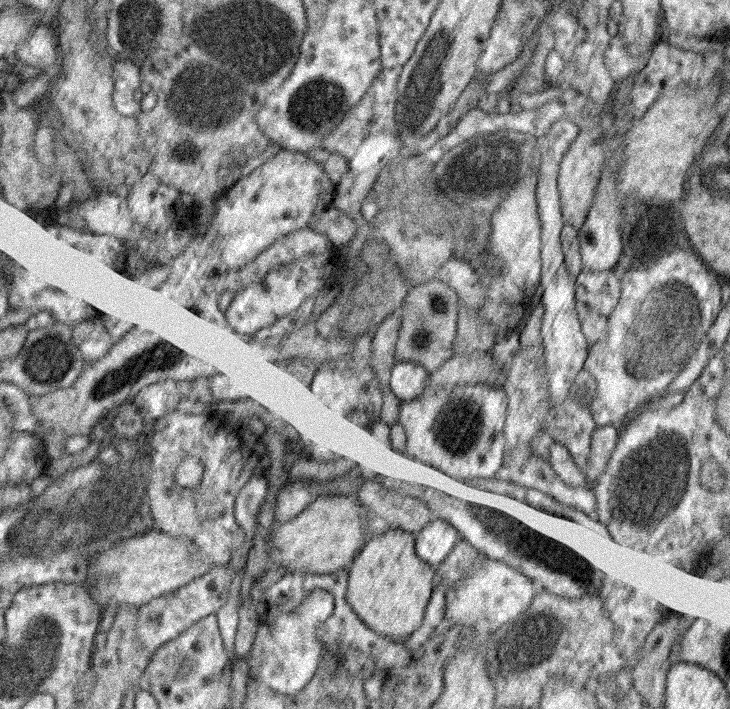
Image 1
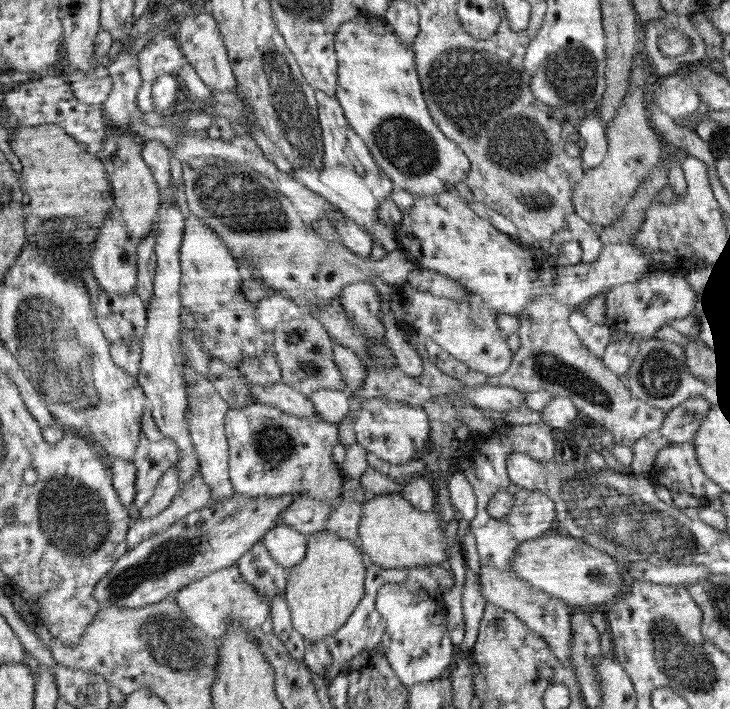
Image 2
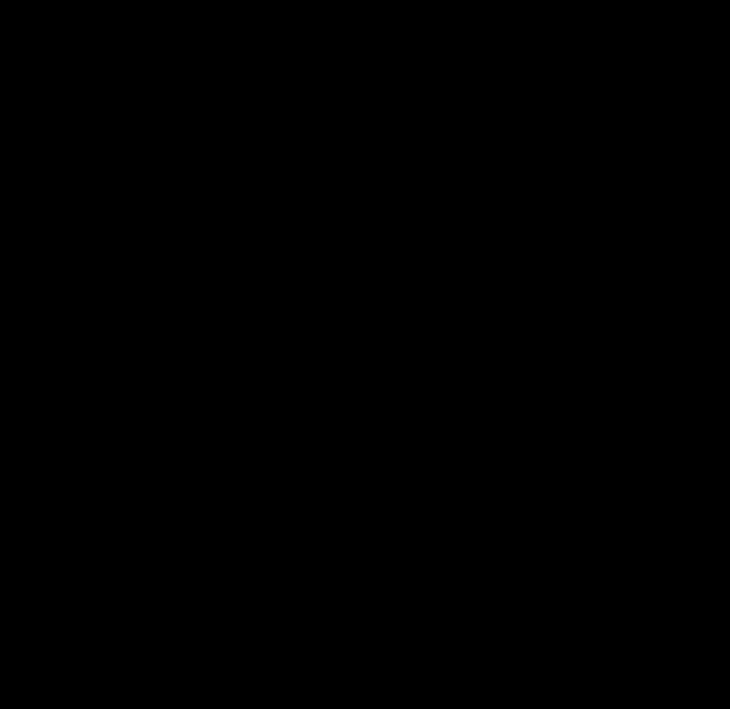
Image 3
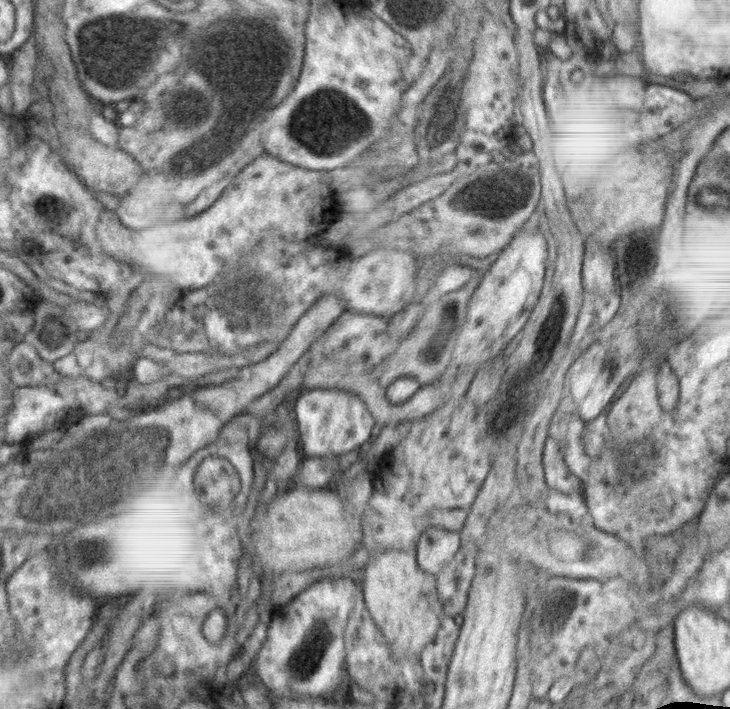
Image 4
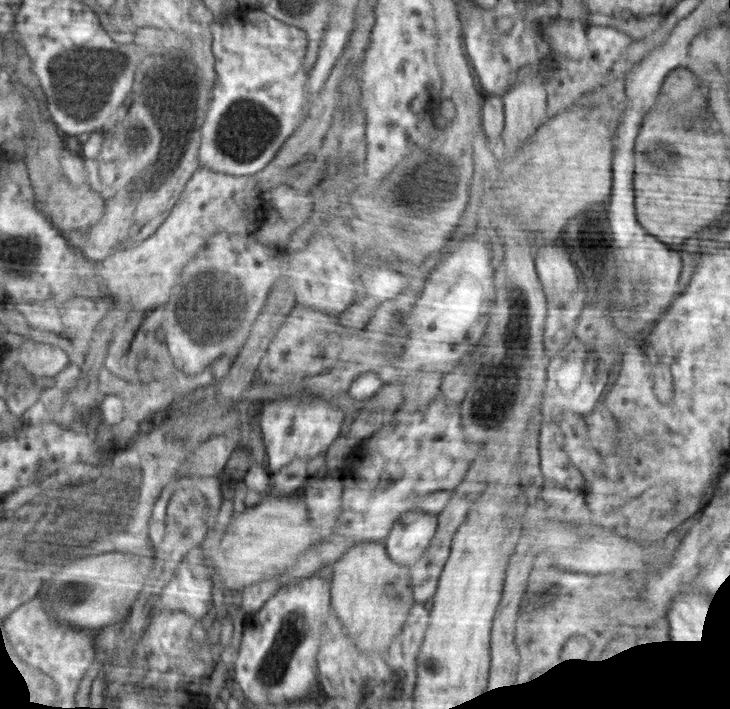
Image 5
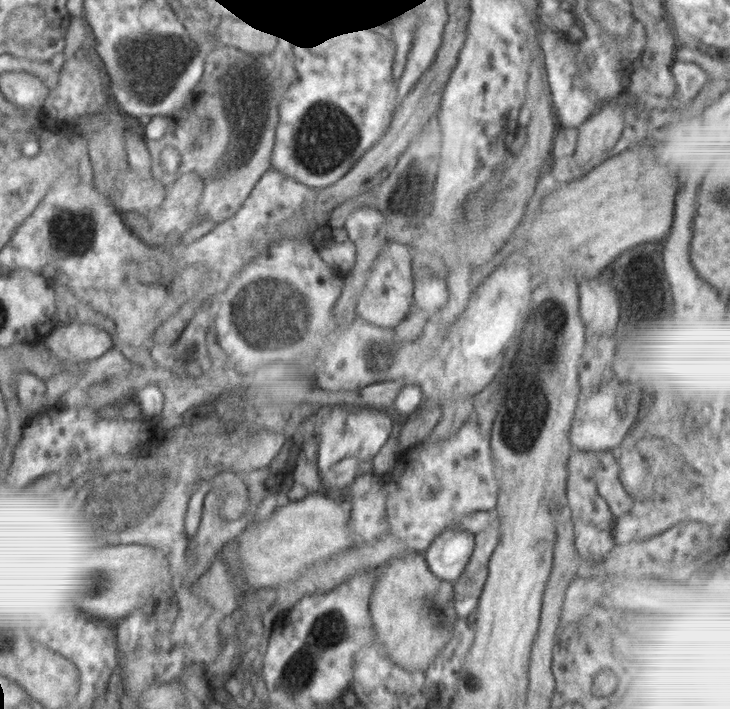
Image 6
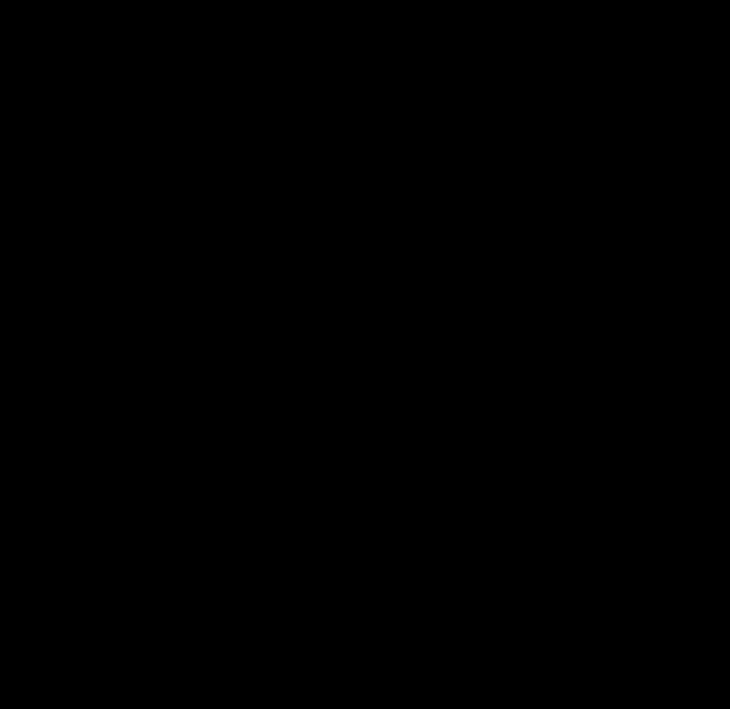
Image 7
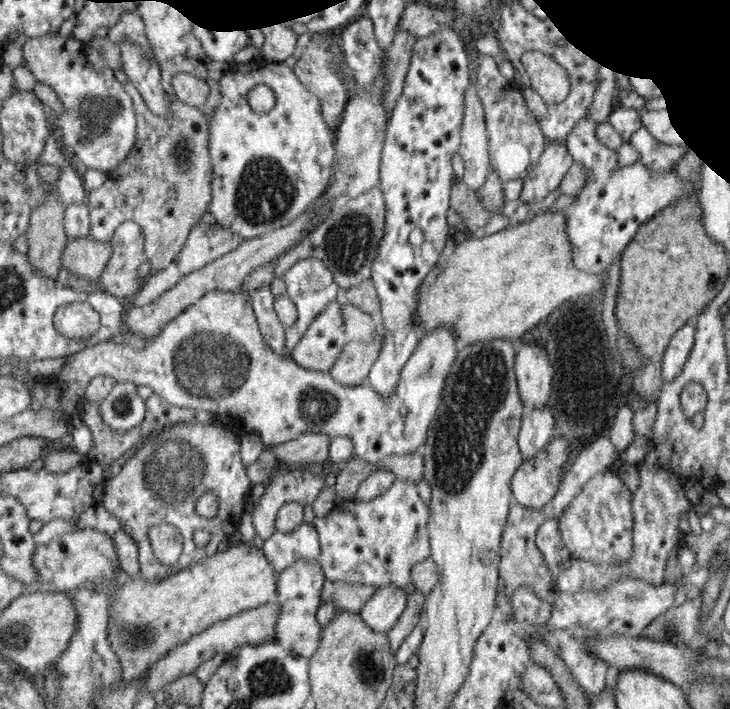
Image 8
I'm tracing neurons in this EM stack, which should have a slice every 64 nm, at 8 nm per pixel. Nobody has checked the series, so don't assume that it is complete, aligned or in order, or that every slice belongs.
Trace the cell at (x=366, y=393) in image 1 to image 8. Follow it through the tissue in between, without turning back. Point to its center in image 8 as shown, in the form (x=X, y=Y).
(x=286, y=485)

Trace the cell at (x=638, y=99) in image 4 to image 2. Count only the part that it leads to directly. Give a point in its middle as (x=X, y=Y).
(x=93, y=88)

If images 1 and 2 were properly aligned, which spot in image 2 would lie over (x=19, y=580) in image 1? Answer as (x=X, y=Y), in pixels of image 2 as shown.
(x=686, y=581)

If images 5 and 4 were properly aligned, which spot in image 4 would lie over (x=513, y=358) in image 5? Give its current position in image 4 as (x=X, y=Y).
(x=538, y=360)

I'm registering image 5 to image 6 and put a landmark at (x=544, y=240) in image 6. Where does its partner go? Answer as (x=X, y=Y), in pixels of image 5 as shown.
(x=493, y=221)

